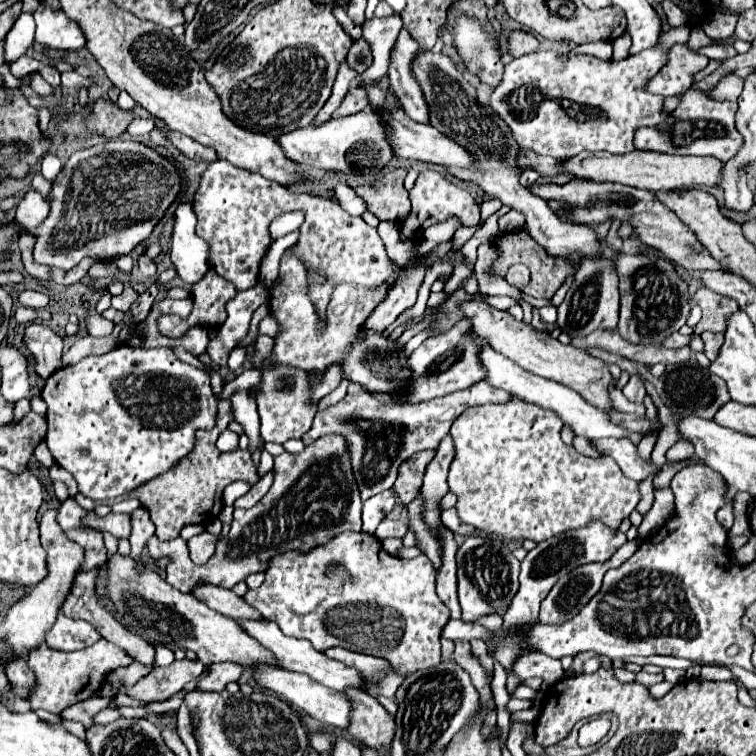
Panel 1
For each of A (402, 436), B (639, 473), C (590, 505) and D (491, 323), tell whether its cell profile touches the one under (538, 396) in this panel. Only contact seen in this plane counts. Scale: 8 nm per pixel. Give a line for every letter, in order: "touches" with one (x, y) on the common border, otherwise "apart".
A: touches (497, 387)
B: touches (616, 438)
C: touches (539, 406)
D: touches (547, 378)

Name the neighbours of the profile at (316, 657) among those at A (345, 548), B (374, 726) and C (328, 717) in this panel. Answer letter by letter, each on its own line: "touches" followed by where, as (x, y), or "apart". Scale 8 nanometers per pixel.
A: touches (293, 636)
B: touches (355, 689)
C: touches (311, 678)

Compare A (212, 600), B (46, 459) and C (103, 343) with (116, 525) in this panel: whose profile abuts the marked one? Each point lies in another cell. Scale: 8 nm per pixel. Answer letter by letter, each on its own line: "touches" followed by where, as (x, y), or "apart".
A: apart
B: apart
C: apart

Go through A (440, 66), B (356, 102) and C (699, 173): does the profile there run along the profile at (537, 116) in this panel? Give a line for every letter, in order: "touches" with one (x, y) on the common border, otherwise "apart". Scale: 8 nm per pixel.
A: touches (507, 125)
B: apart
C: touches (603, 150)

